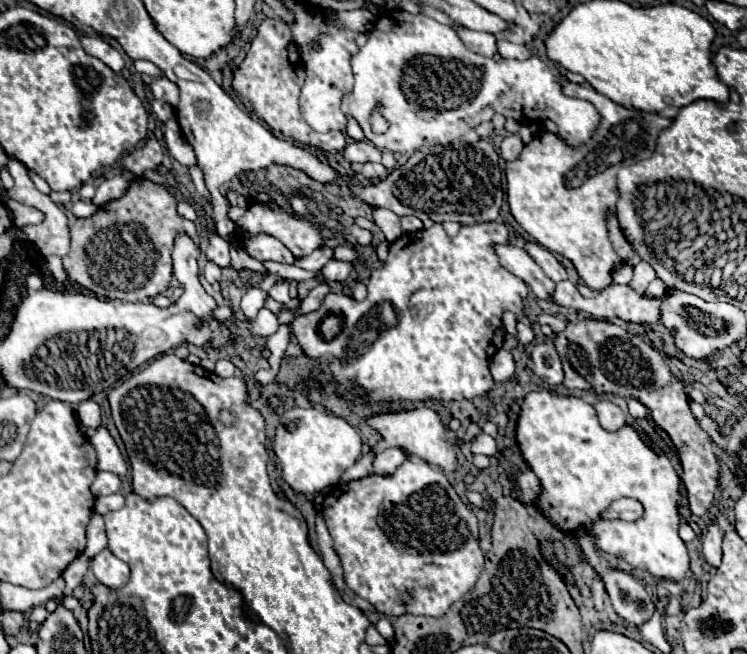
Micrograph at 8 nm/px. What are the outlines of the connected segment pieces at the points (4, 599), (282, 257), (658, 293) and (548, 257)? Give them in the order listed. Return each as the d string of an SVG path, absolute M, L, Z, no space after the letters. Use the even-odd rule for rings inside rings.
M63 578L41 590L29 590L29 588L21 588L21 586L3 582L1 584L1 606L3 610L29 612L31 608L41 606L51 598L61 598L61 594L63 594Z
M237 232L237 238L233 244L237 248L243 248L249 256L253 256L261 262L265 262L265 260L273 260L273 262L281 262L281 264L295 262L295 256L269 234L241 234L241 232Z
M656 278L646 289L645 295L650 298L661 298L668 292L668 287L659 278Z
M527 242L525 250L527 250L527 254L543 268L543 272L545 272L553 282L563 282L563 280L567 280L567 270L559 264L559 260L557 260L549 250L545 250L543 246L533 244L533 242Z

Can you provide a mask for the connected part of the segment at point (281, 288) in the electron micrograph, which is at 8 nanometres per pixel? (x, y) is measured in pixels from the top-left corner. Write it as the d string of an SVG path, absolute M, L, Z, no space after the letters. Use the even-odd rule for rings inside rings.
M275 284L271 290L269 290L269 296L277 302L283 302L287 304L289 302L289 292L287 292L287 284Z

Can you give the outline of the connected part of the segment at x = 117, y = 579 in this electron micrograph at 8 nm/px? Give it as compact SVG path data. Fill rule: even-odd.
M109 548L101 550L101 552L91 560L91 570L93 570L95 578L97 578L101 584L109 586L109 588L119 588L119 586L123 586L123 584L127 582L127 578L129 578L129 566L127 566L123 560L115 558L115 554L111 554Z

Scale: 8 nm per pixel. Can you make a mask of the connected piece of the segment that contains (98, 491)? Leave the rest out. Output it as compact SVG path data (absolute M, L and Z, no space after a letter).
M97 472L97 478L91 486L91 492L95 496L105 496L105 494L113 494L113 492L119 492L119 486L121 486L121 480L117 474L113 472Z

